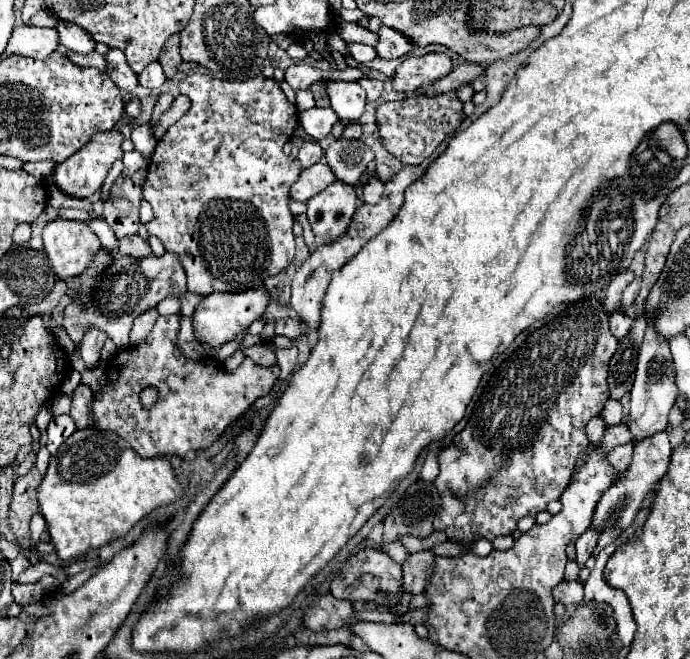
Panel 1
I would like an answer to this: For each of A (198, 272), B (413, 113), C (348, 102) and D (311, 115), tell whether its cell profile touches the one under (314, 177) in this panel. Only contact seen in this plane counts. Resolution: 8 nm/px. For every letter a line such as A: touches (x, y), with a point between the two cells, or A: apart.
A: touches (294, 182)
B: apart
C: apart
D: apart

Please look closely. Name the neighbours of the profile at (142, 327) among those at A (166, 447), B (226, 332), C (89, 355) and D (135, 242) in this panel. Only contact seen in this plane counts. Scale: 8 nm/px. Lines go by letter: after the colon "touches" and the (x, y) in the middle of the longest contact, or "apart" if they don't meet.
A: touches (147, 335)
B: apart
C: apart
D: apart

